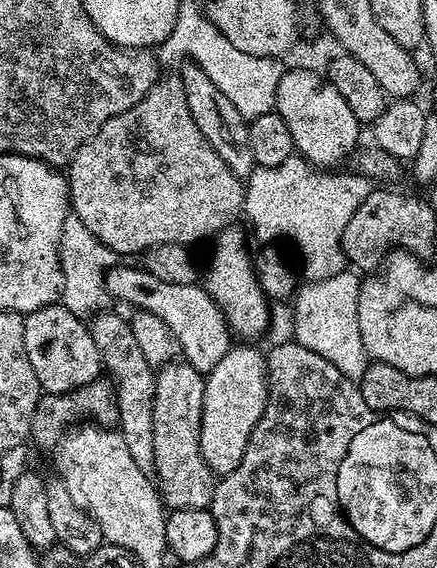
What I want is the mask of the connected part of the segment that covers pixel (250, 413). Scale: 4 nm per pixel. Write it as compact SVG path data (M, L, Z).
M247 342L233 346L225 354L225 358L221 358L221 362L217 362L217 366L213 366L213 370L205 376L201 454L219 478L241 466L249 434L253 434L253 426L257 426L267 405L267 357L264 349L255 347L259 346L252 346Z

